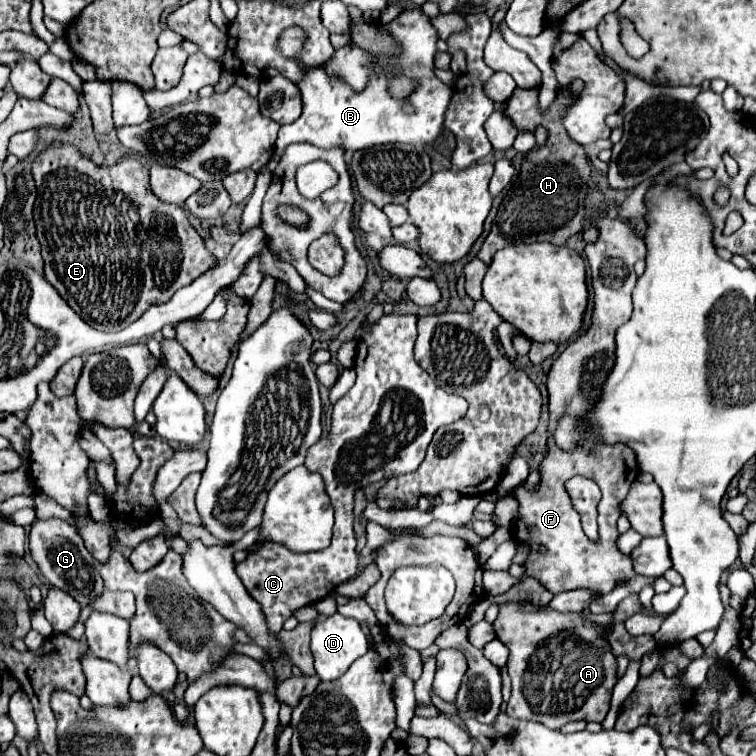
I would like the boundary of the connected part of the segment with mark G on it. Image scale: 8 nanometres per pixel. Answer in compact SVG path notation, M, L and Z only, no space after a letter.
M45 519L45 521L33 521L29 531L29 549L33 561L39 565L41 573L49 579L53 587L59 587L67 591L71 597L75 597L81 605L87 605L91 599L103 593L103 579L99 575L99 563L93 563L93 555L85 549L83 539L79 533L63 519Z

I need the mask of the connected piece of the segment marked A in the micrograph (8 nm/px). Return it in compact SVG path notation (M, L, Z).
M519 603L501 605L499 617L493 623L493 629L501 643L509 649L509 677L513 681L511 699L507 705L507 715L515 719L531 719L549 727L549 713L553 713L553 729L561 729L569 721L585 719L601 723L611 707L611 691L617 683L617 659L609 649L607 631L589 623L581 617L581 613L557 613L557 611L539 611L539 613L523 613L519 611Z

